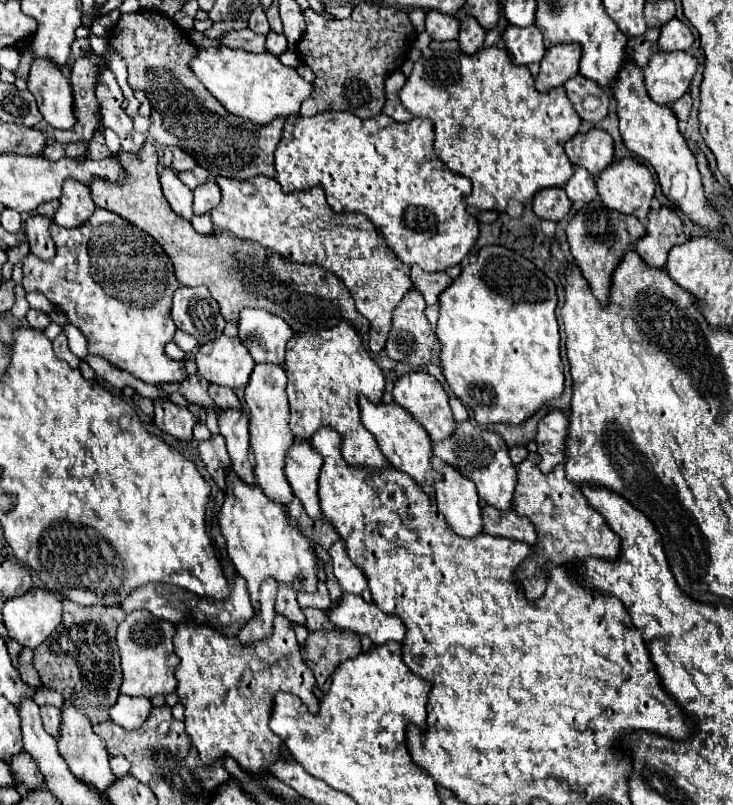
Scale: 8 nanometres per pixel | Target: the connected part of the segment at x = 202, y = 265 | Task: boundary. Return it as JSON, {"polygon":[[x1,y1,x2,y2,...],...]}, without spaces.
{"polygon":[[147,143,141,153,125,153,121,151,119,155,121,165,127,171,127,177,123,183,107,183,103,179,95,179,91,183,91,195,93,195,93,203,101,209,113,211,117,215,121,215,123,219,127,219,129,223,133,223,135,227,141,227,143,231,147,231,161,247,163,251,169,255,169,259,175,265,175,275,179,279,181,285,185,287,199,287,205,285,213,299,219,303,221,315,225,317,225,321,231,321,233,325,237,325,237,317,241,313,241,309,245,307,263,307,271,313,281,315,289,327,295,333,307,333,307,331,317,331,317,329,329,329,339,325,341,321,349,321,353,325,363,325,363,333,367,335,369,331,369,321,355,309,355,301,349,295,347,287,329,271,317,267,317,265,299,265,299,263,291,263,285,257,281,257,279,253,271,253,269,249,253,243,253,241,245,241,245,239,237,239,231,237,231,233,221,233,215,231,215,235,199,235,189,221,185,221,183,217,177,217,171,209,169,203,163,197,161,191,161,183,159,183,159,173,157,173,157,165,159,165,159,157,157,151,151,143]]}

